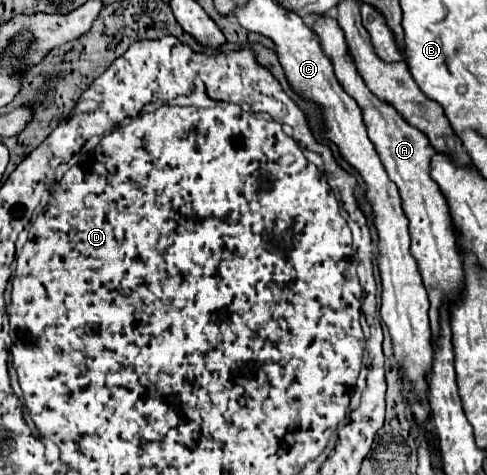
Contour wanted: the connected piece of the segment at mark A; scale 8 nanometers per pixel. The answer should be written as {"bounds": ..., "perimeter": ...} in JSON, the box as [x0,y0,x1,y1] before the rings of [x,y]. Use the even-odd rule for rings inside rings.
{"bounds":[313,17,463,337],"perimeter":[[[319,17],[313,31],[319,37],[325,55],[331,59],[339,83],[361,107],[363,121],[365,121],[367,131],[369,131],[369,139],[375,143],[375,149],[377,149],[377,153],[379,153],[379,157],[385,165],[385,171],[387,171],[389,179],[395,181],[395,185],[399,187],[399,195],[401,195],[401,201],[403,201],[403,211],[409,219],[411,255],[417,259],[425,289],[429,293],[431,331],[433,331],[433,337],[437,337],[441,301],[443,301],[443,297],[447,297],[449,303],[453,303],[455,295],[461,291],[461,287],[463,287],[463,265],[461,265],[461,259],[459,259],[459,253],[457,253],[457,247],[455,247],[455,231],[453,231],[453,225],[451,225],[453,221],[451,221],[451,215],[449,215],[447,201],[445,201],[443,193],[439,191],[437,183],[429,175],[429,161],[435,155],[435,149],[431,147],[431,143],[427,143],[427,137],[419,129],[411,127],[395,111],[395,107],[375,99],[375,95],[371,95],[371,91],[367,91],[367,85],[363,83],[359,73],[355,71],[353,59],[347,55],[349,51],[347,51],[345,35],[343,35],[343,29],[339,27],[339,23],[335,19]]]}

